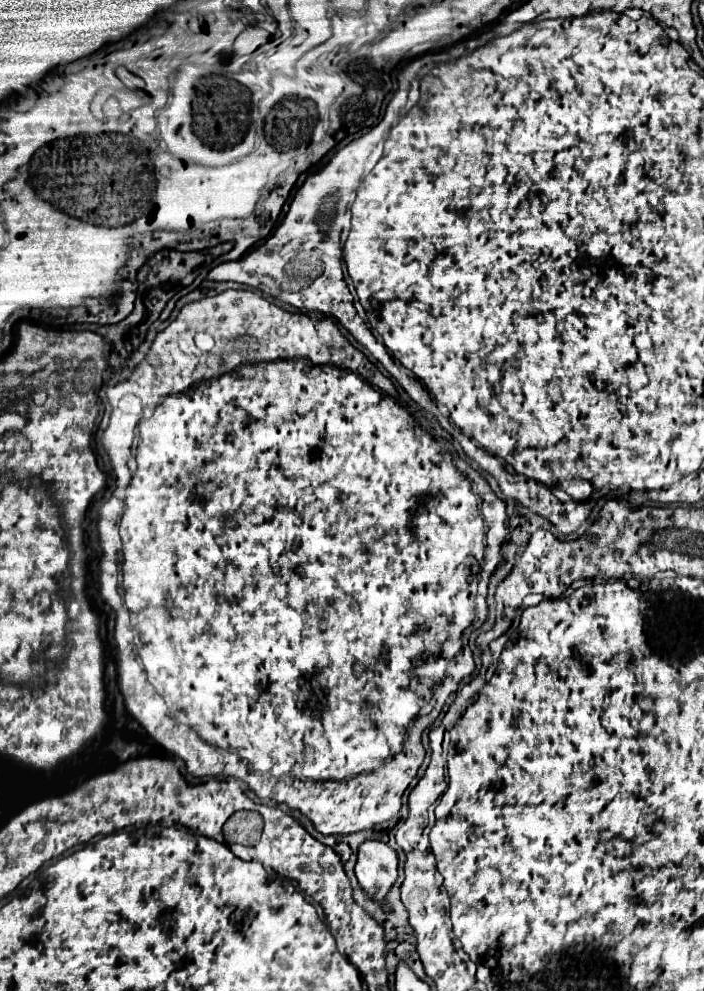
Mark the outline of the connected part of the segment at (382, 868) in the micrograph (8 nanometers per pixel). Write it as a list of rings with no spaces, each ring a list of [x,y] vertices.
[[[365,840],[359,846],[355,874],[363,890],[377,902],[397,880],[397,852],[381,840]]]

